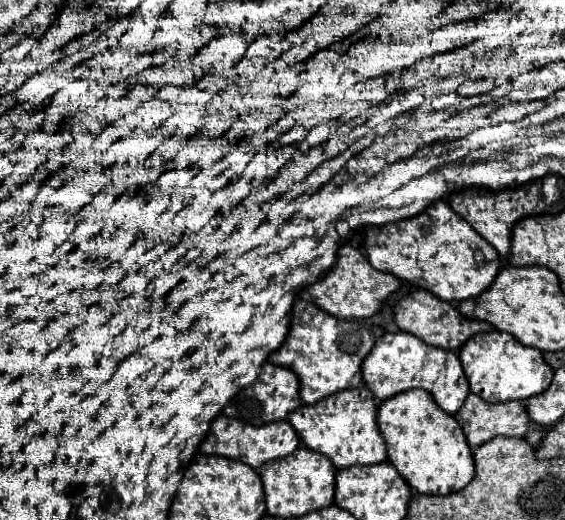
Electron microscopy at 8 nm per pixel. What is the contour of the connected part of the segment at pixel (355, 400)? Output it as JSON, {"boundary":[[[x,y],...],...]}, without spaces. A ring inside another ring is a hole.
{"boundary":[[[367,385],[349,389],[345,393],[335,393],[333,397],[325,397],[325,401],[311,407],[303,405],[301,409],[293,411],[287,421],[309,449],[327,455],[337,469],[387,461],[385,439],[377,427],[377,399]]]}

